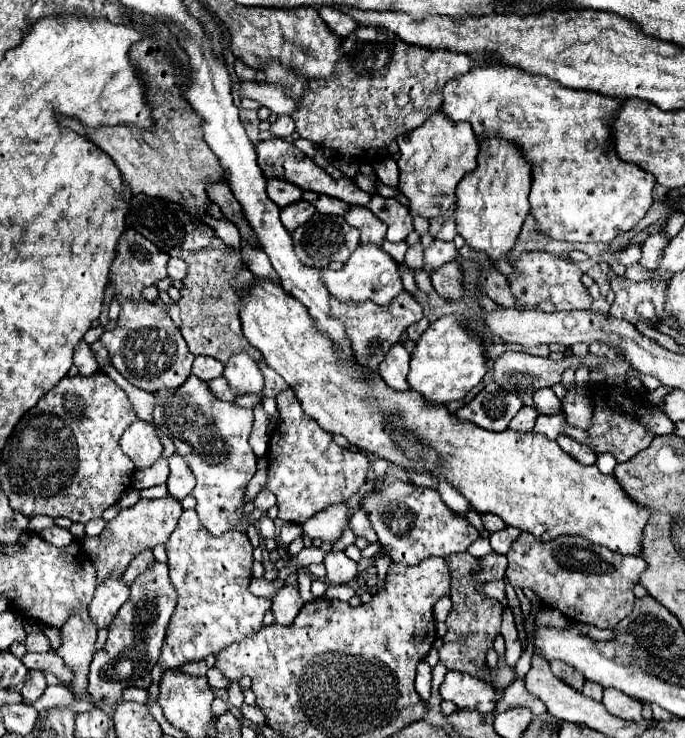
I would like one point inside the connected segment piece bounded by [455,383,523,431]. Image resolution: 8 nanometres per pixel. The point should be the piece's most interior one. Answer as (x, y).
(493, 408)

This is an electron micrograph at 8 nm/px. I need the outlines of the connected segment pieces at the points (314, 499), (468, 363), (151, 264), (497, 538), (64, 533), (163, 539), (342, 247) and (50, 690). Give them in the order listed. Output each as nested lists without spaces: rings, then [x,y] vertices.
[[[291,387],[277,395],[277,411],[281,423],[273,429],[269,439],[269,481],[265,489],[275,493],[281,521],[303,525],[325,507],[345,503],[355,495],[365,485],[371,463],[363,451],[339,447],[333,441],[333,435],[321,429],[319,423],[301,409]]]
[[[445,315],[429,325],[423,337],[417,341],[411,353],[411,371],[407,383],[413,391],[421,393],[427,403],[447,405],[451,401],[463,399],[487,373],[487,363],[483,355],[483,341],[469,333],[455,315]]]
[[[127,229],[117,245],[117,257],[111,267],[111,281],[115,285],[115,295],[119,297],[119,303],[125,299],[143,299],[141,291],[159,279],[167,277],[167,261],[169,255],[159,251],[151,241],[147,241],[143,235],[139,235],[135,229]]]
[[[505,527],[503,531],[499,531],[499,533],[491,533],[489,535],[489,543],[491,543],[491,547],[493,547],[493,551],[497,551],[497,553],[507,553],[509,549],[511,549],[511,545],[513,545],[513,541],[519,537],[519,529],[513,529],[513,527]]]
[[[47,527],[39,533],[39,537],[43,537],[47,543],[55,545],[55,547],[63,547],[63,545],[69,545],[73,541],[73,535],[69,533],[69,529],[63,529],[63,527]]]
[[[165,497],[165,499],[139,499],[133,507],[121,509],[119,515],[115,519],[111,519],[105,529],[101,531],[101,545],[99,545],[99,557],[95,561],[95,569],[97,569],[97,579],[103,581],[109,575],[115,573],[123,573],[123,569],[127,567],[127,563],[131,561],[131,557],[135,557],[135,553],[141,553],[147,547],[155,547],[157,543],[167,543],[167,537],[173,533],[179,517],[181,517],[183,509],[181,503],[175,501],[173,497]]]
[[[315,213],[311,221],[307,221],[305,225],[293,231],[293,243],[295,243],[295,251],[299,259],[305,265],[325,269],[331,263],[345,263],[349,259],[349,255],[359,247],[359,231],[351,227],[343,217]]]
[[[59,683],[55,687],[47,687],[45,693],[33,703],[33,707],[37,711],[49,709],[49,707],[69,707],[69,709],[75,709],[75,713],[83,713],[83,711],[91,709],[91,703],[89,701],[75,701],[71,697],[69,689],[63,683]]]

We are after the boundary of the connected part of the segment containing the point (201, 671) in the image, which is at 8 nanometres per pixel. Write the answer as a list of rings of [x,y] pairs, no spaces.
[[[193,661],[191,665],[183,665],[183,669],[179,669],[179,671],[195,675],[195,677],[203,677],[207,673],[207,665],[205,665],[205,661]]]

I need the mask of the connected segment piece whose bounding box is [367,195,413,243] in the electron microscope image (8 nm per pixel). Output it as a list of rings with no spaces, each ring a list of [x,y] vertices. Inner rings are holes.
[[[373,195],[367,209],[373,211],[387,225],[387,241],[401,243],[413,231],[413,219],[409,209],[401,205],[397,199],[385,199],[381,195]]]

